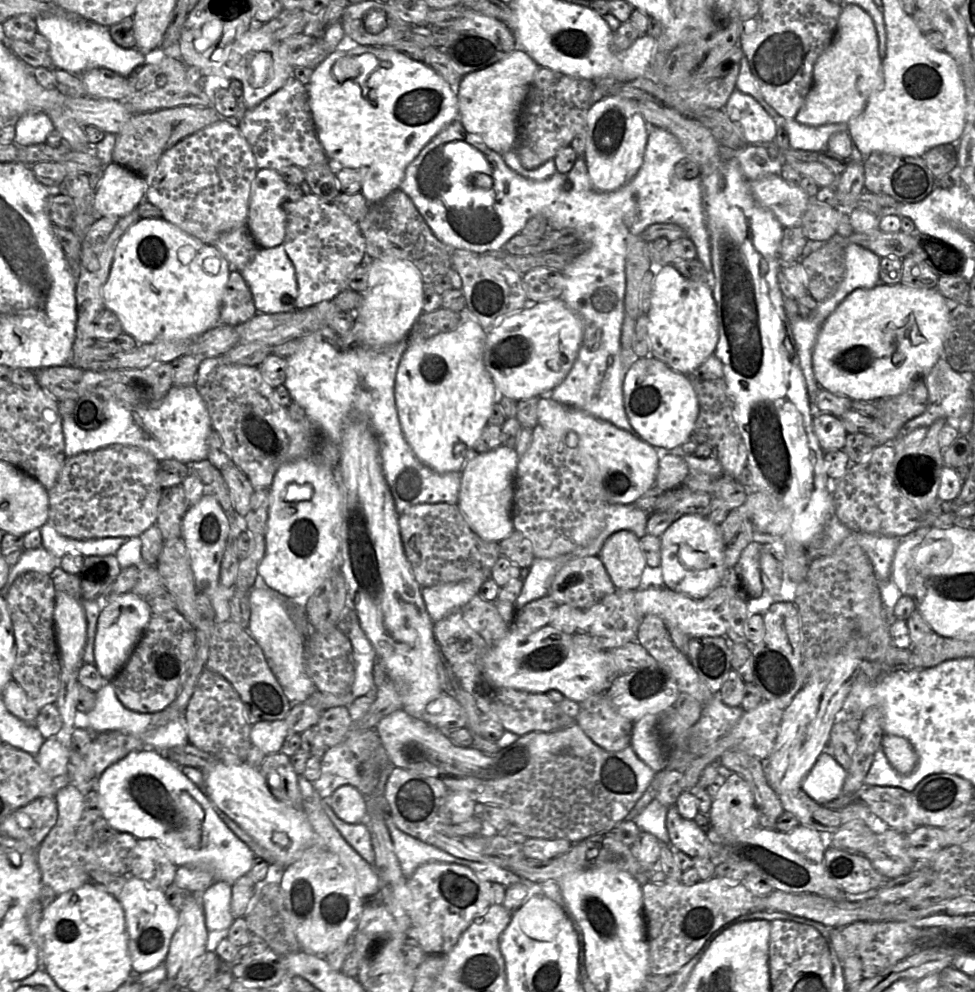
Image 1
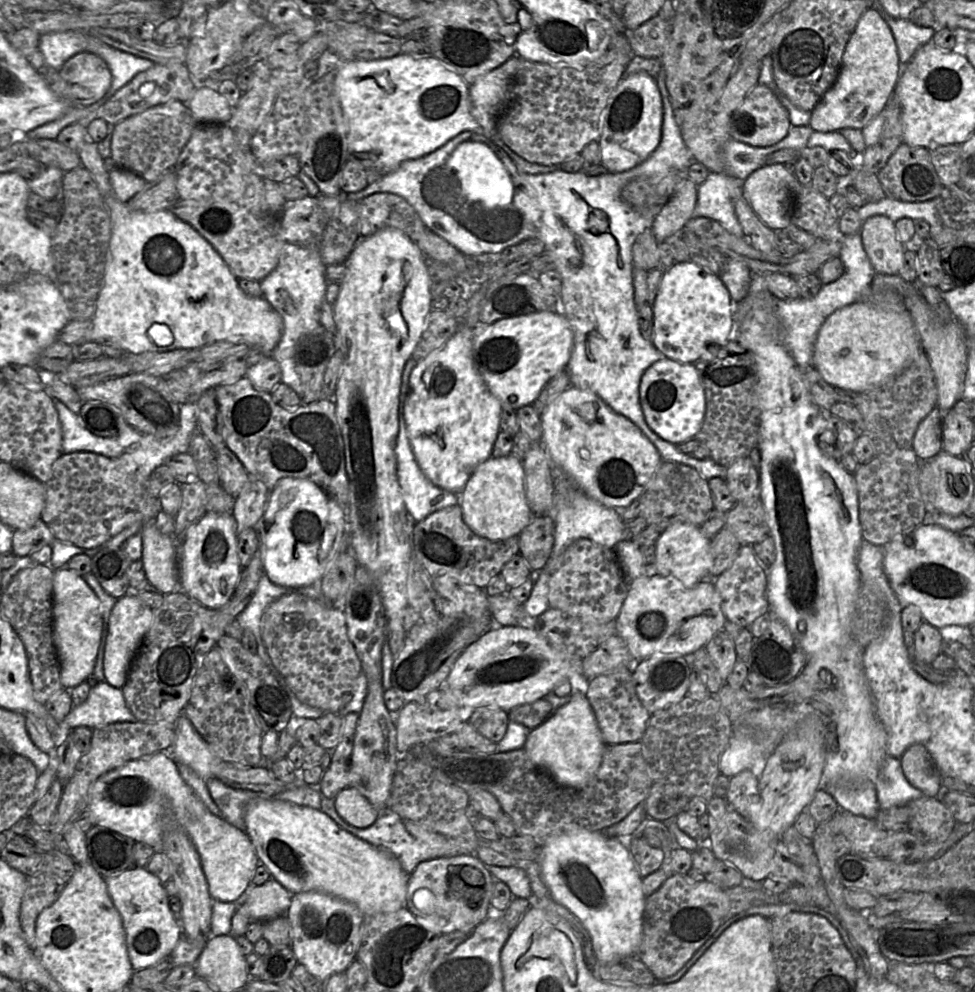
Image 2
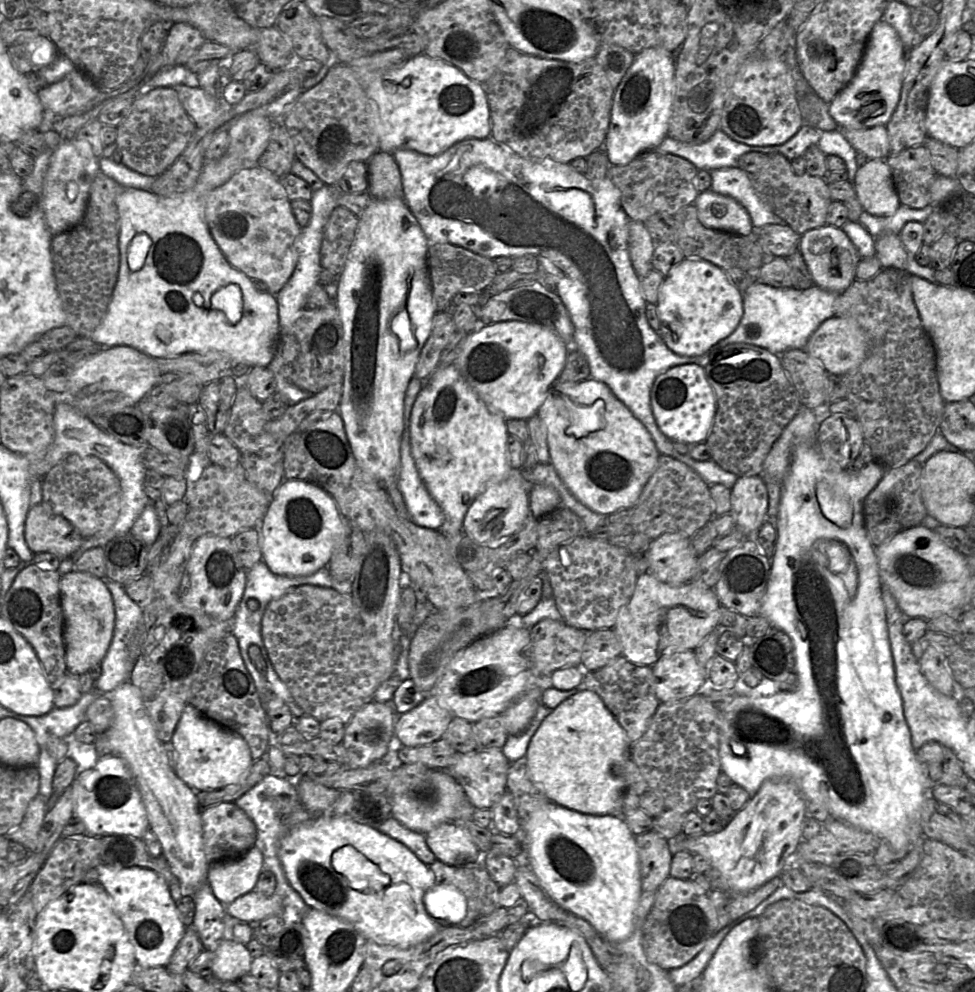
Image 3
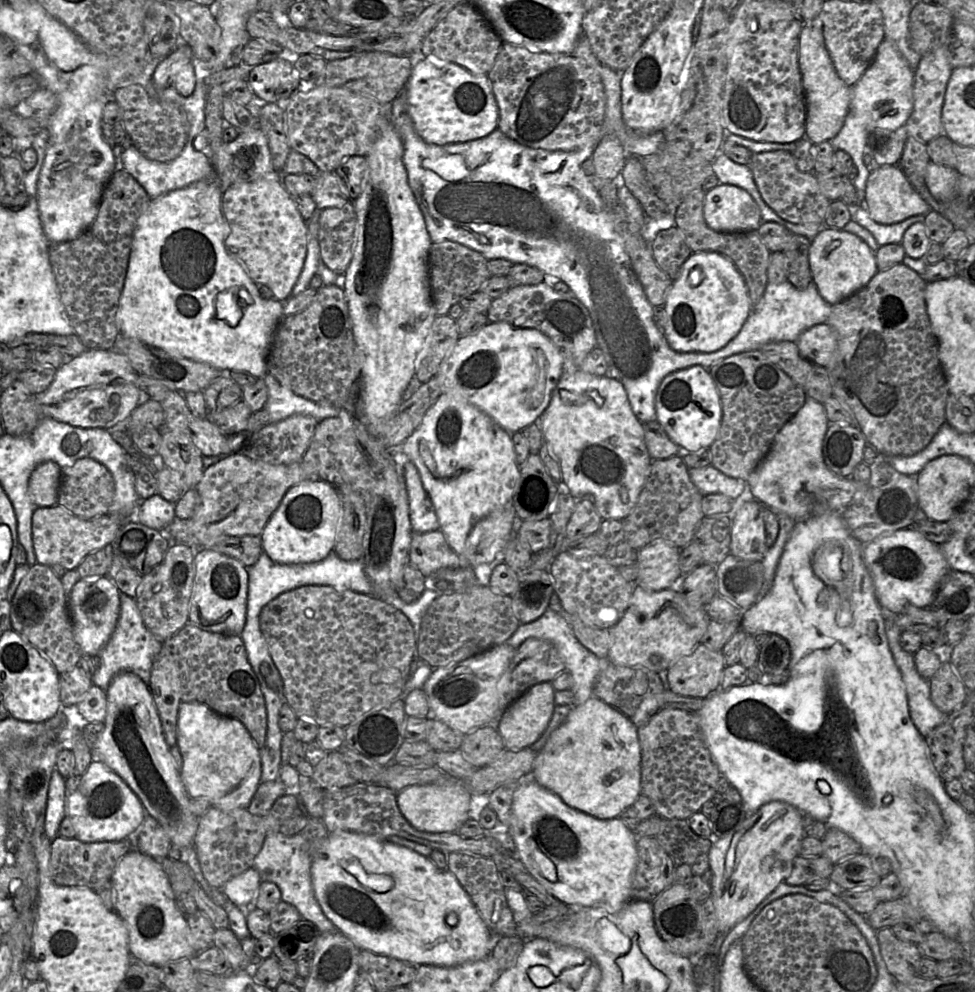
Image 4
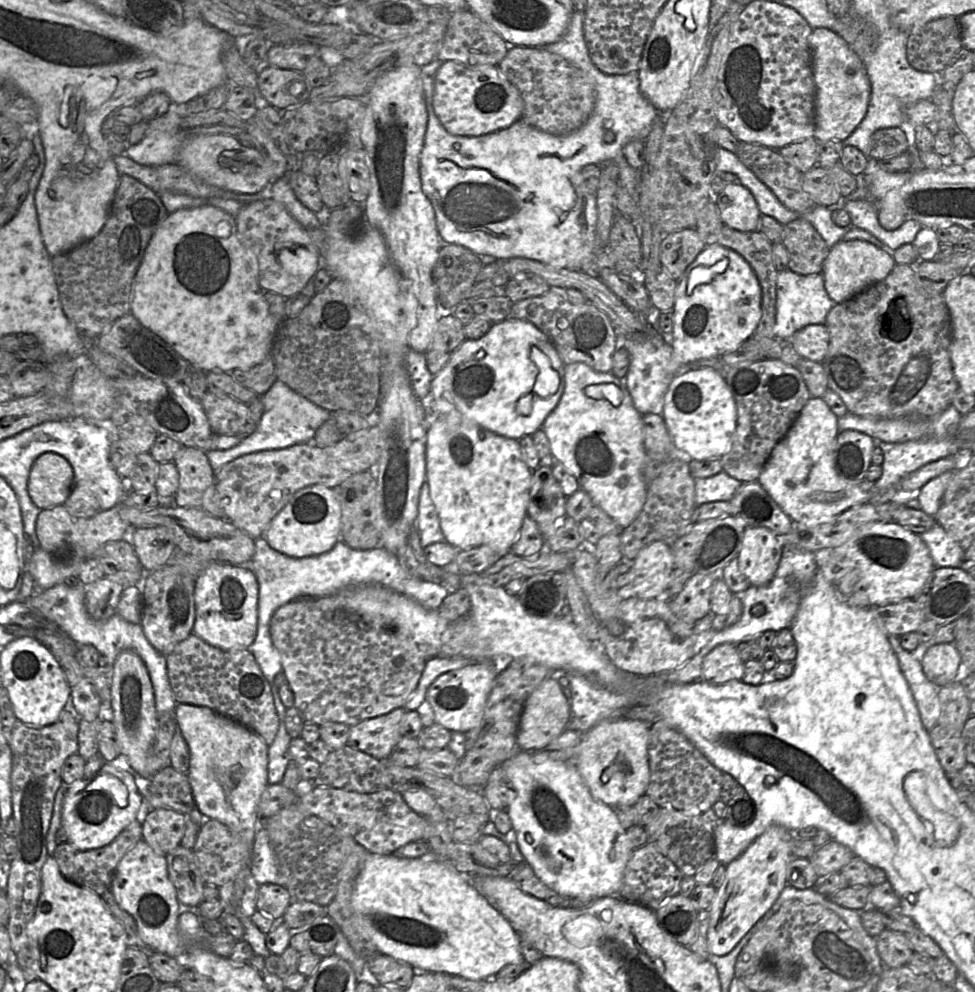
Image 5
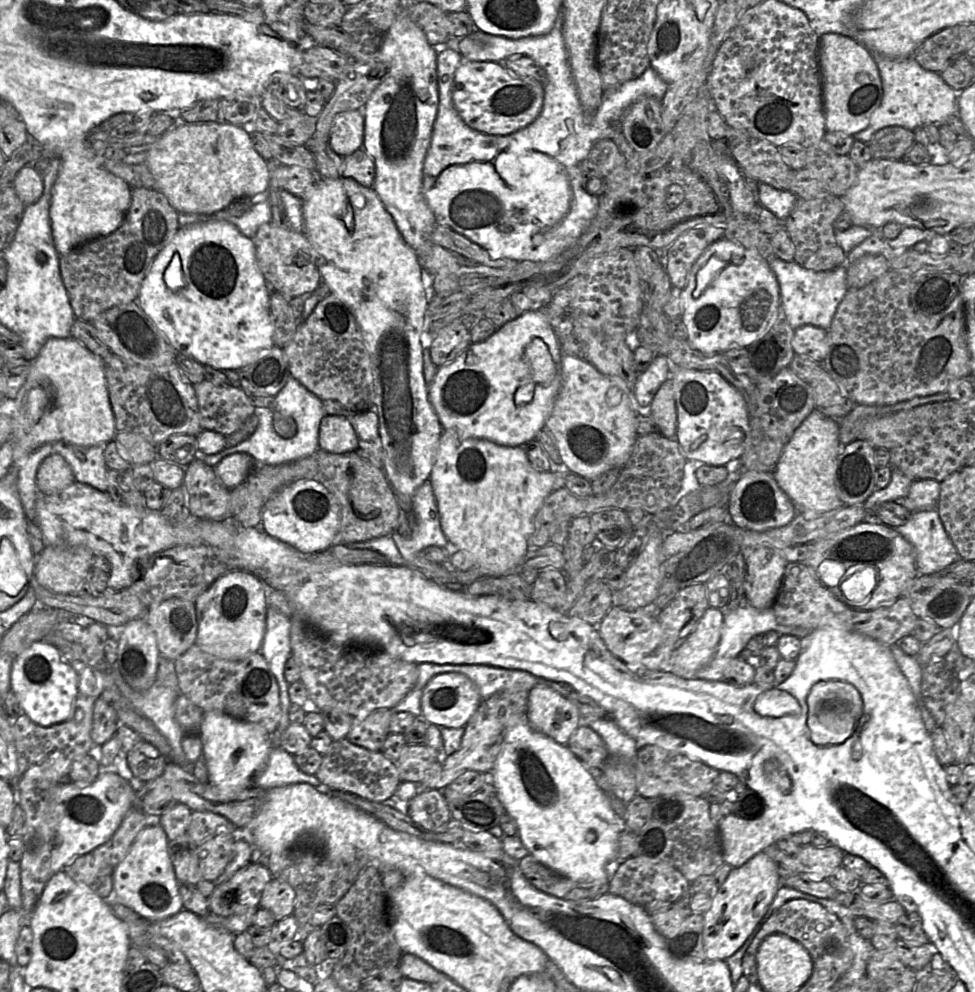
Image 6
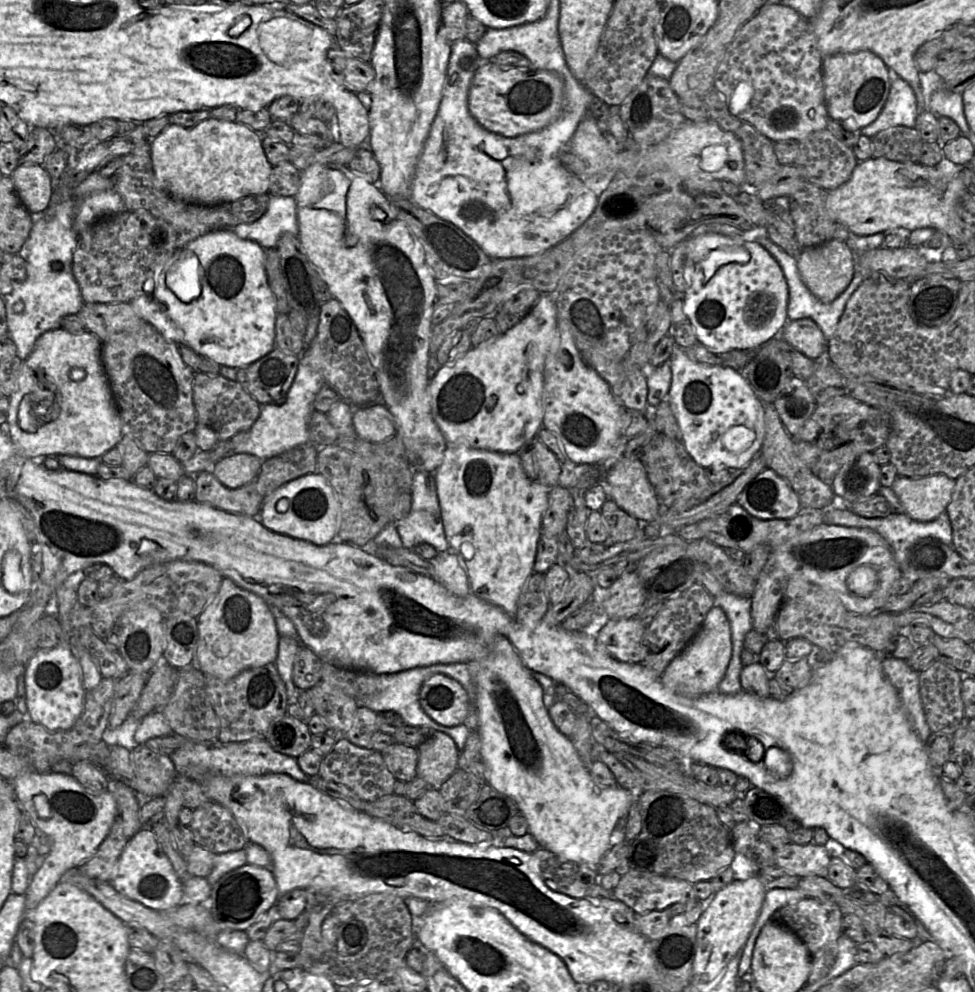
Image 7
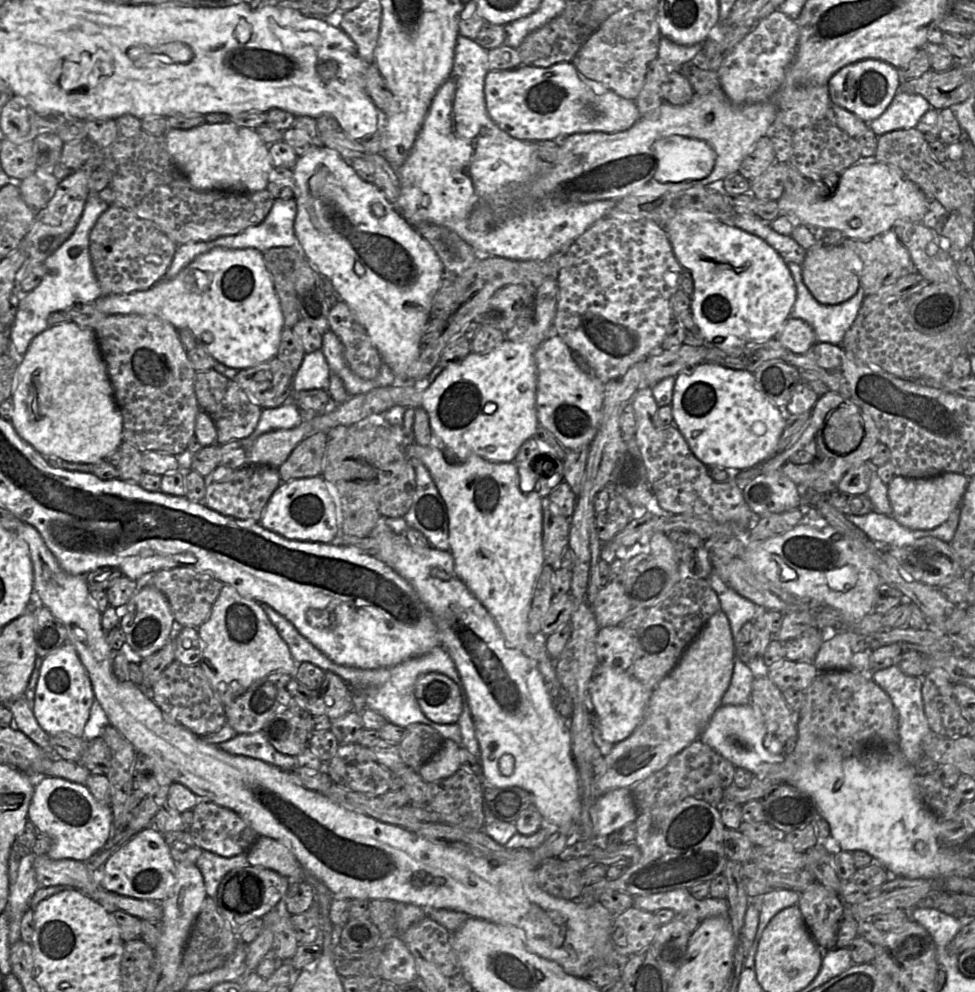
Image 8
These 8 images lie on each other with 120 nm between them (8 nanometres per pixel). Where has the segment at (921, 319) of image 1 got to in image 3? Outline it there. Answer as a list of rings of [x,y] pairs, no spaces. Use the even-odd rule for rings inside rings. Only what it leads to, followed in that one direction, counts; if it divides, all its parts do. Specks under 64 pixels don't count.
[[[833,316],[824,321],[810,336],[805,351],[817,360],[827,373],[843,376],[862,363],[866,355],[866,342],[862,330],[855,322]]]

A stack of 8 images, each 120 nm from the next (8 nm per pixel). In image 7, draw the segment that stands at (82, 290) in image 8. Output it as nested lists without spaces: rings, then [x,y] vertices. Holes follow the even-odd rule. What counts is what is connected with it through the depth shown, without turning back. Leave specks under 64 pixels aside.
[[[97,171],[91,173],[77,187],[56,180],[48,208],[44,212],[31,214],[34,215],[33,225],[19,252],[27,263],[27,279],[10,294],[2,296],[5,301],[8,335],[17,347],[17,356],[23,361],[29,357],[42,334],[61,328],[62,317],[78,314],[84,305],[72,272],[73,253],[77,245],[74,231],[76,209],[85,197],[112,188],[110,178],[102,177]]]

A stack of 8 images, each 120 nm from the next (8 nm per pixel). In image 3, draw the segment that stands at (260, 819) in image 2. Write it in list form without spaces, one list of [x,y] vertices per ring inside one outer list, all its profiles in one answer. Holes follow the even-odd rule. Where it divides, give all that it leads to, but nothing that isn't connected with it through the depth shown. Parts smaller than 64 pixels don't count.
[[[330,814],[318,815],[316,820],[308,825],[294,827],[285,835],[279,848],[279,858],[285,875],[291,886],[301,895],[305,903],[329,915],[343,919],[352,924],[367,940],[379,945],[409,948],[424,942],[434,936],[441,928],[447,927],[449,922],[442,922],[429,915],[424,905],[424,895],[435,883],[435,875],[428,865],[424,864],[409,848],[397,840],[377,830],[375,826],[367,825],[363,820],[355,817],[342,817]]]

